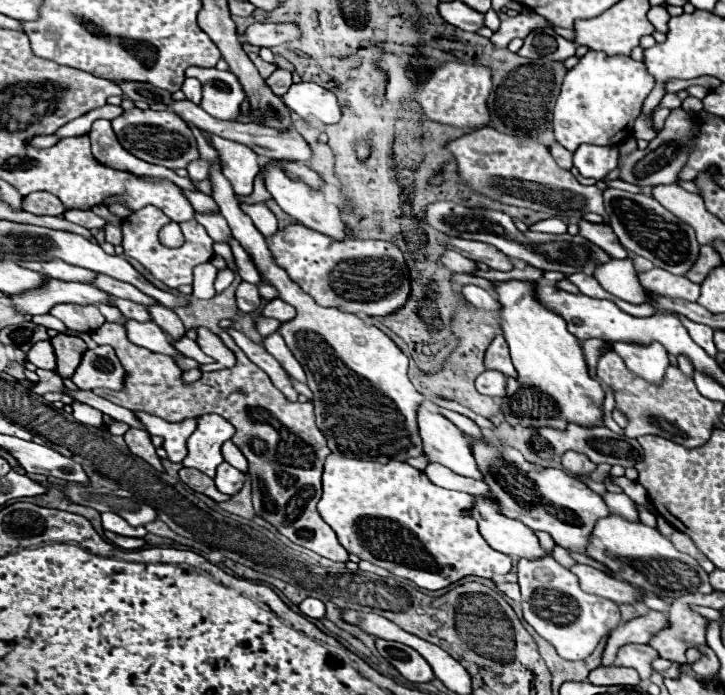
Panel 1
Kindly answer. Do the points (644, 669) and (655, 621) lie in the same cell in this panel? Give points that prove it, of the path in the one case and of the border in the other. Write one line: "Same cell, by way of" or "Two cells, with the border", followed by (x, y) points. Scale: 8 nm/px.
Two cells, with the border (616, 666), (618, 652), (625, 645), (648, 644)

